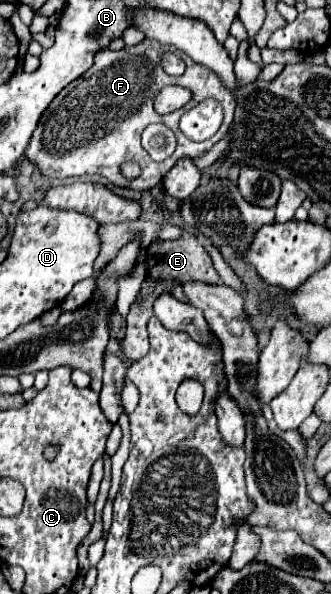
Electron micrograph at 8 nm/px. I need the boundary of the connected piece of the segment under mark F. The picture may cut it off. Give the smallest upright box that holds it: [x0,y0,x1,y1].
[24,38,236,192]

